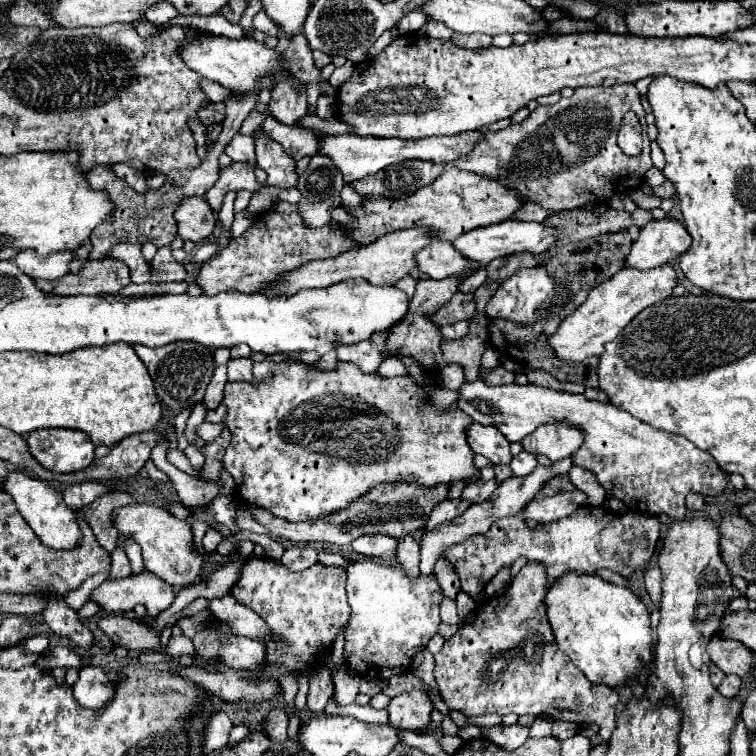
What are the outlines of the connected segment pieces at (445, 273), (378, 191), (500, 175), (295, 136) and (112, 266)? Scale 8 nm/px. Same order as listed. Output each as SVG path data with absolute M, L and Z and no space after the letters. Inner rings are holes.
M432 241L416 253L416 267L432 279L446 279L450 275L470 275L480 263L464 259L450 241Z
M408 159L394 167L382 169L376 175L364 177L352 183L352 187L362 197L364 195L384 195L388 199L404 199L416 189L432 183L442 173L442 169L444 169L442 163Z
M632 83L580 87L572 97L560 99L556 105L538 105L522 123L510 123L502 131L486 133L466 157L454 161L454 167L496 179L504 187L518 191L522 201L538 203L554 213L580 205L600 205L614 195L640 187L646 171L652 169L650 155L626 157L616 145L620 121L628 111L644 119L640 93Z
M268 115L262 125L264 125L264 131L268 131L268 135L272 135L272 139L276 139L294 161L316 155L316 139L320 139L322 133L312 129L288 127L272 119L272 115Z
M120 259L86 261L84 269L78 273L68 273L54 281L36 279L34 285L50 295L106 295L118 293L122 287L130 285L130 269Z

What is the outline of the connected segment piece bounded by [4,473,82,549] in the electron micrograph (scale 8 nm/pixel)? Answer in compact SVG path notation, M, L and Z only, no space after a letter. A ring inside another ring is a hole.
M8 473L4 477L4 491L12 495L12 499L18 505L18 511L24 515L24 519L30 523L34 533L40 537L40 541L46 547L52 549L74 549L82 541L82 531L76 521L76 513L64 503L62 495L54 491L46 481L28 477L24 473Z

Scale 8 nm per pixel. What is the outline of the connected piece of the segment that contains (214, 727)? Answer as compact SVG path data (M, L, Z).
M224 711L214 713L214 715L210 717L210 721L208 721L206 731L204 731L204 737L206 737L204 753L208 755L208 753L214 751L214 749L222 749L222 747L226 747L230 729L232 729L232 721L230 721L230 717L228 717Z

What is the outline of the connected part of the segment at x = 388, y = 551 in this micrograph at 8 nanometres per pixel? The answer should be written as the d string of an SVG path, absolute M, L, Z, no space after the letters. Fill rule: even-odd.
M364 535L352 541L356 553L368 557L376 555L380 559L396 559L396 539L388 535Z

